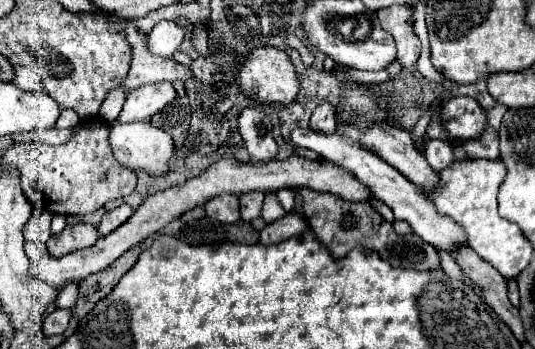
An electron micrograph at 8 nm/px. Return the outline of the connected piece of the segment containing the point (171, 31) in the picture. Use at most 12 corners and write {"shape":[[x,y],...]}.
{"shape":[[160,21],[146,35],[146,49],[172,57],[186,37],[186,25]]}

